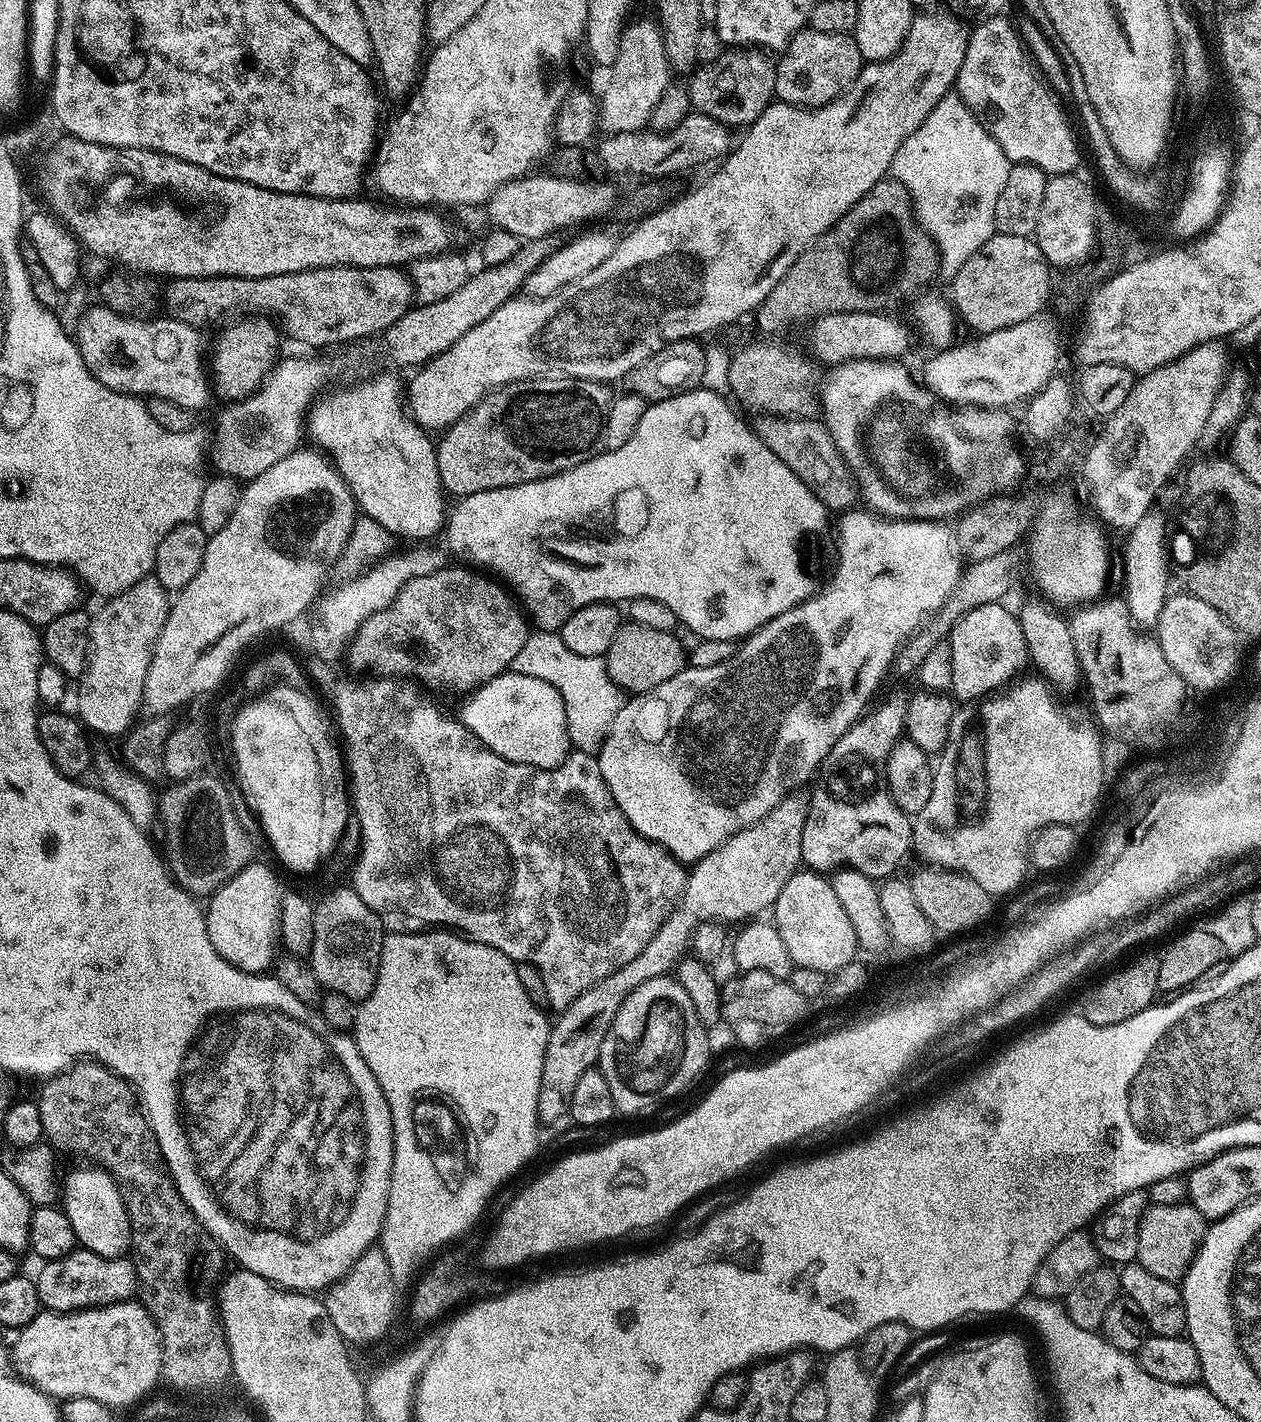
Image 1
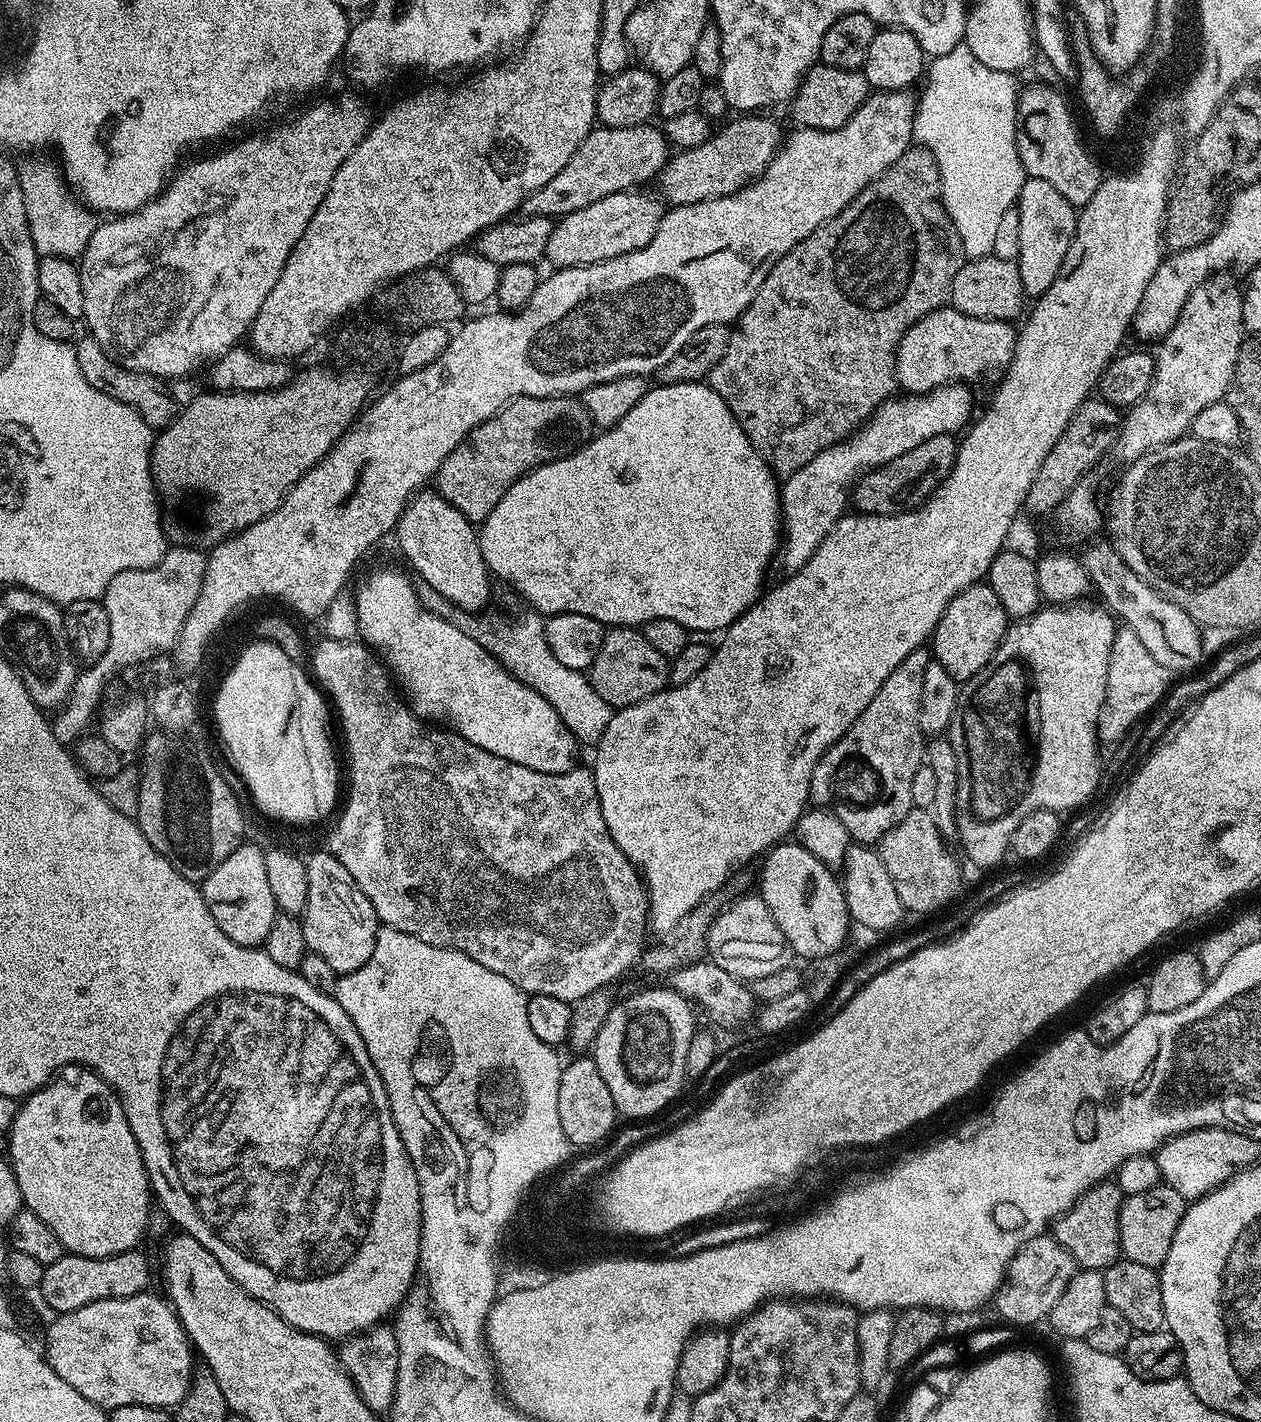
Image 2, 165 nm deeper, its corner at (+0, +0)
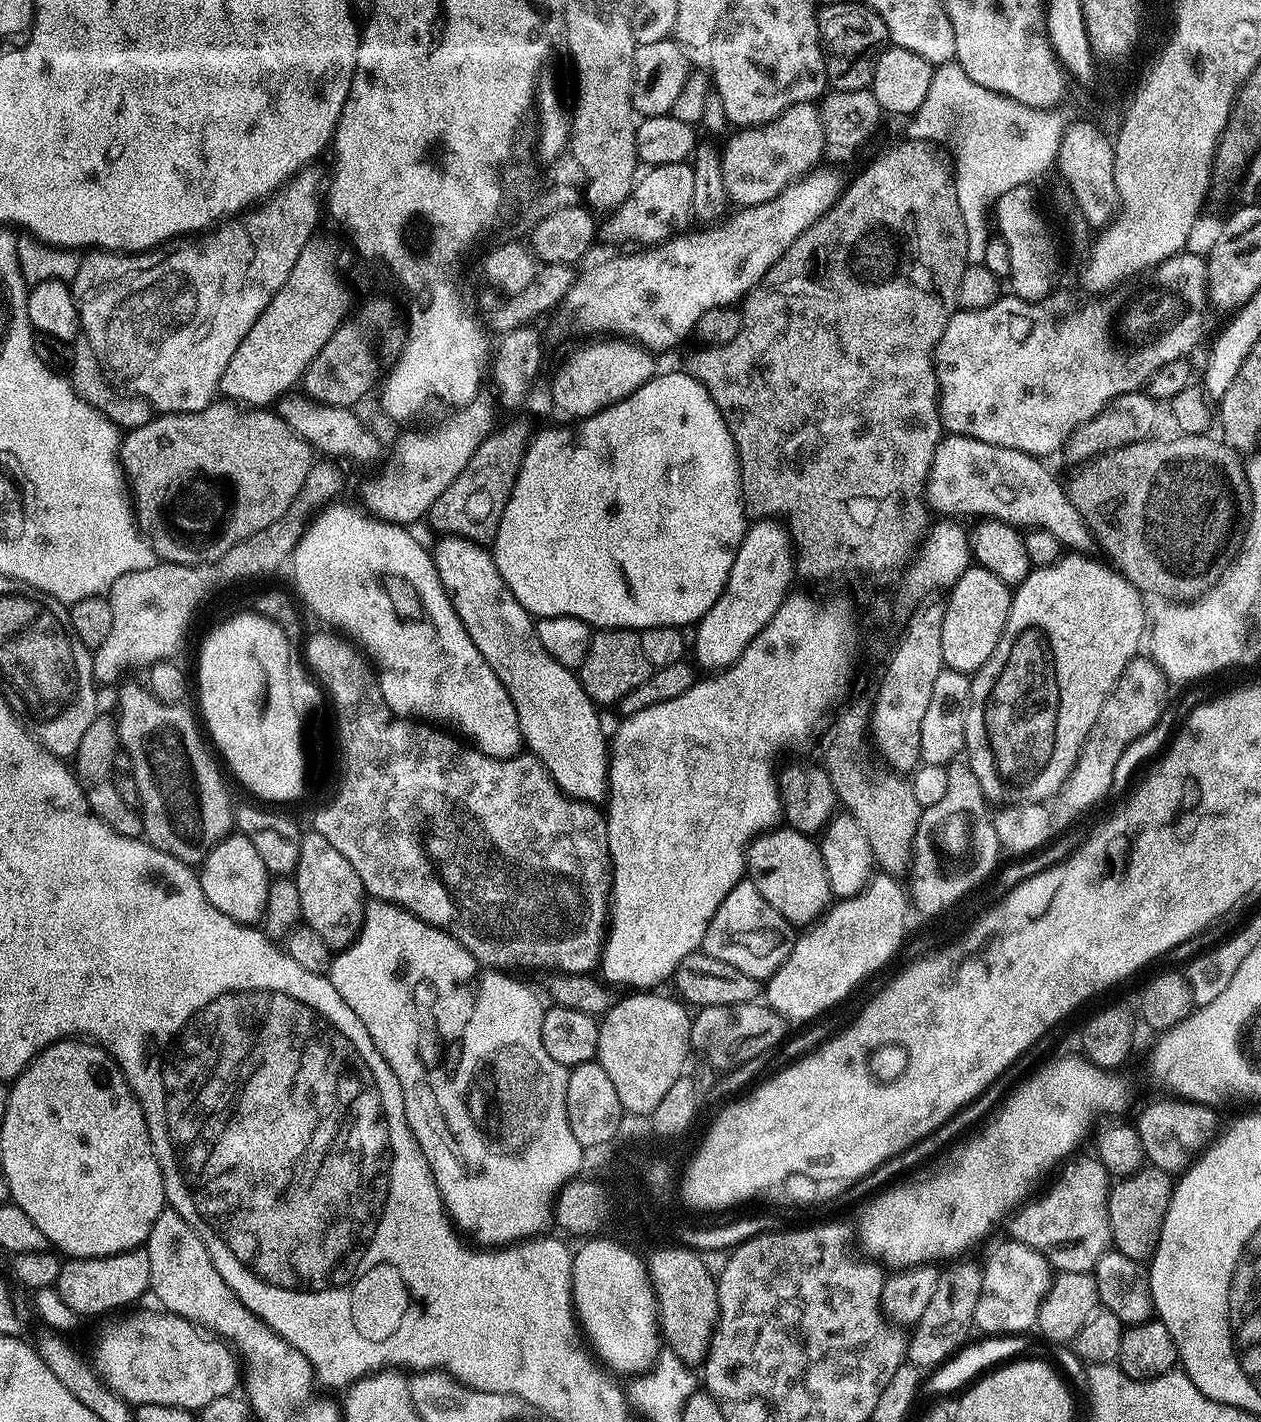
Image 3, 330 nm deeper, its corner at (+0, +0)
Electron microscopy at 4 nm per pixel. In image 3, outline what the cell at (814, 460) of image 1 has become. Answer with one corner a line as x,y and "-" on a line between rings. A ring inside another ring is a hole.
948,434
940,441
940,445
936,447
936,453
932,459
930,466
930,474
928,475
928,482
926,485
926,499
928,507
933,513
941,512
941,517
944,518
960,518
956,516
976,516
975,518
991,518
994,520
1001,520
1004,524
1011,524
1013,526
1025,526
1027,529
1034,530
1037,528
1044,528
1050,534
1054,534
1054,538
1065,549
1071,550
1076,554
1084,554
1089,551
1088,547
1093,547
1094,541
1092,534
1089,532
1088,527
1084,524
1084,519
1078,514
1078,510
1074,510
1074,506
1068,498
1068,494
1063,483
1060,484
1052,477
1052,472
1047,468
1045,461
1038,456
1031,456
1022,450
1010,450
1010,446
994,446
990,442
982,442
975,440
969,436
957,436
955,434

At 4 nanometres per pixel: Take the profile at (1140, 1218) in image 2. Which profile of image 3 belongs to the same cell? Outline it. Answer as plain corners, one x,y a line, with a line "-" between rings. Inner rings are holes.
1141,1166
1134,1175
1117,1179
1108,1190
1111,1247
1128,1259
1144,1262
1156,1250
1160,1227
1172,1197
1173,1177
1160,1168

